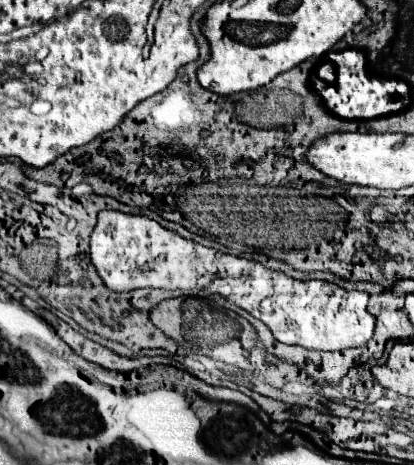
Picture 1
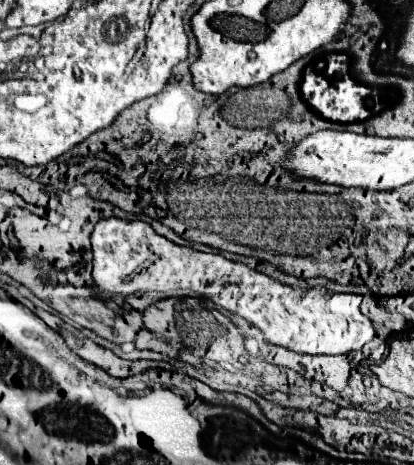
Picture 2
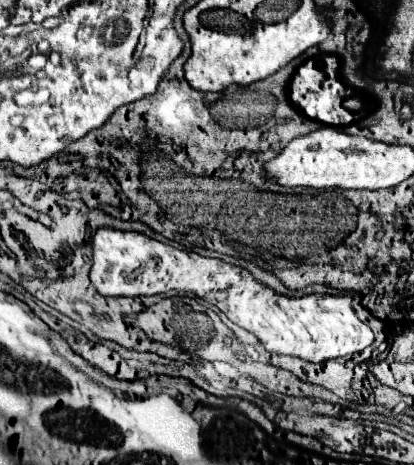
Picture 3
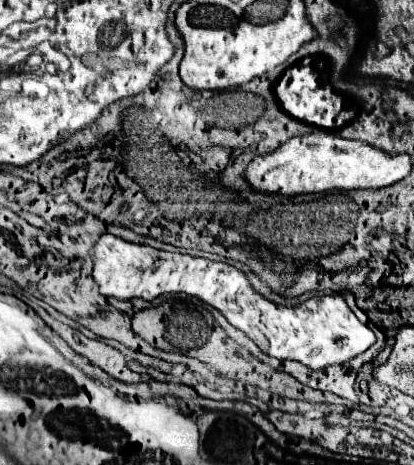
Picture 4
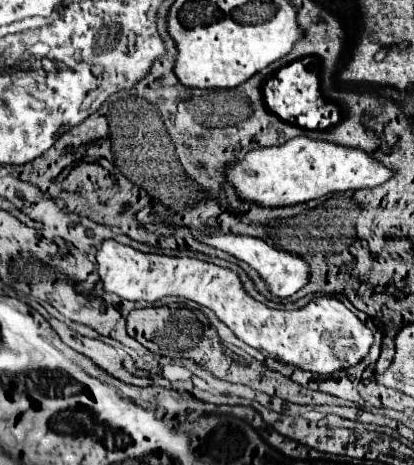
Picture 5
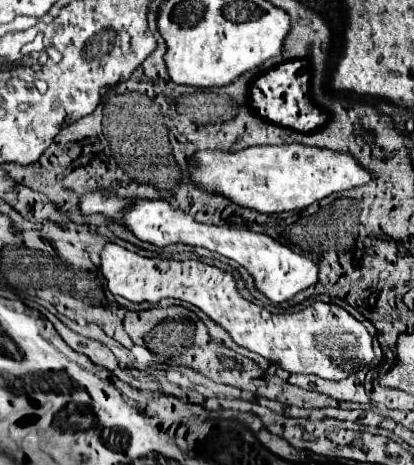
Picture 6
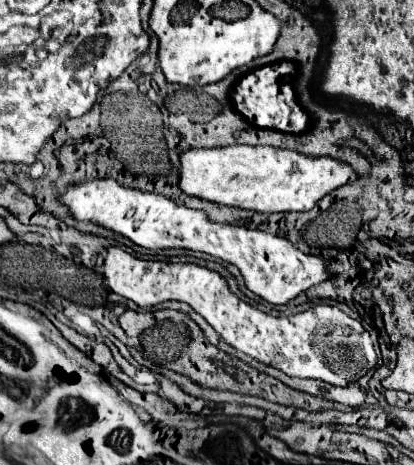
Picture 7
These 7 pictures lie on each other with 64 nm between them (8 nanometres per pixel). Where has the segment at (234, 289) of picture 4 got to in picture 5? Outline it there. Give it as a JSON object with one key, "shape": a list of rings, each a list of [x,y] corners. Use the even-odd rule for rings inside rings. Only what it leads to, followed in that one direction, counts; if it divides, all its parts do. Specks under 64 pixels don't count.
{"shape":[[[104,240],[96,252],[98,276],[106,292],[112,292],[124,300],[156,302],[164,296],[182,296],[198,302],[210,310],[246,344],[274,356],[286,364],[294,364],[302,370],[330,374],[340,368],[348,368],[362,360],[374,334],[354,312],[350,312],[338,298],[322,296],[308,302],[308,310],[274,310],[254,300],[242,286],[240,276],[216,264],[196,258],[176,258],[166,254],[148,254],[116,240]]]}

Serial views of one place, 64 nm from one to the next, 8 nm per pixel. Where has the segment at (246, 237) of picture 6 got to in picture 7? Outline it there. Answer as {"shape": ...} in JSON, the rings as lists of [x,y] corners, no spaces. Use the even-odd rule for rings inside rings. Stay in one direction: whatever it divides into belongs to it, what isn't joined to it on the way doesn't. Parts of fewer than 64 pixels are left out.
{"shape":[[[92,180],[70,186],[64,194],[60,194],[60,200],[70,208],[76,220],[96,222],[126,236],[142,248],[188,248],[236,264],[246,280],[246,286],[270,304],[286,304],[300,292],[320,284],[330,276],[324,268],[322,258],[300,252],[280,236],[252,230],[246,226],[226,226],[210,222],[204,212],[176,206],[172,200],[160,194],[124,188],[114,180]]]}

